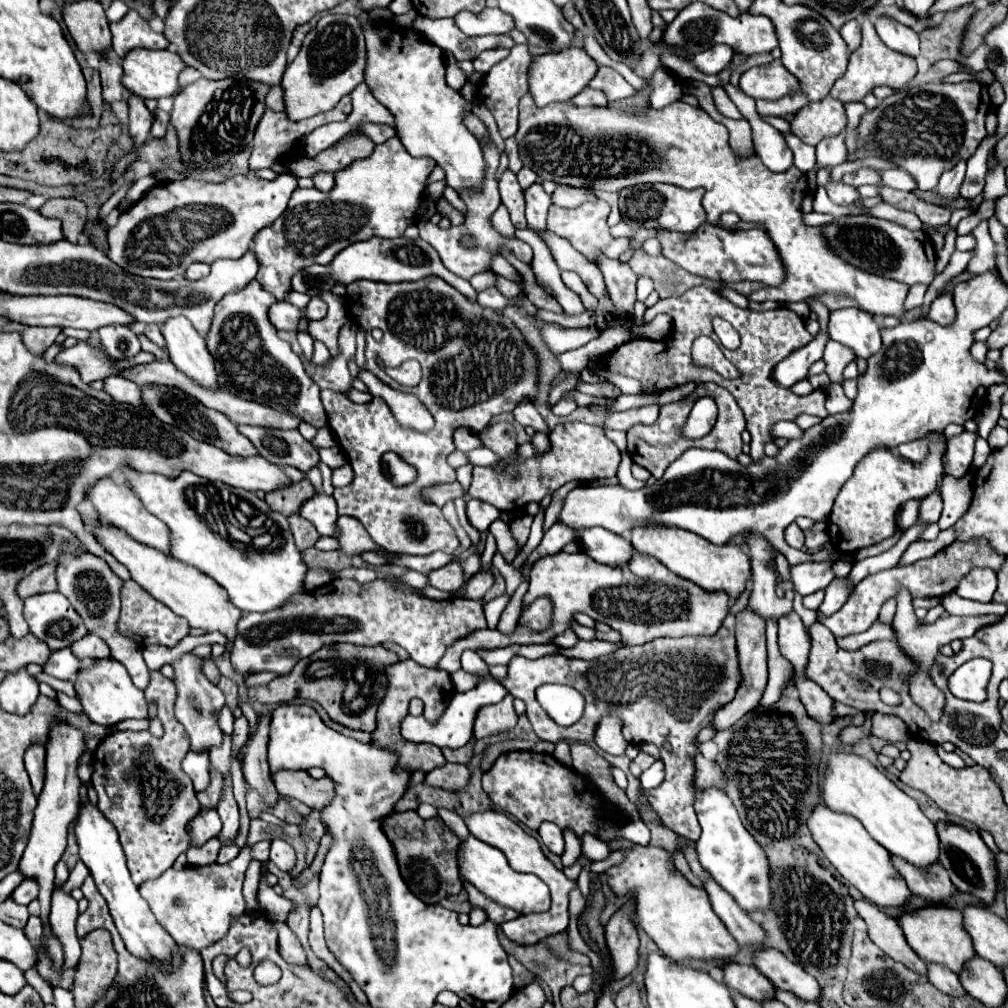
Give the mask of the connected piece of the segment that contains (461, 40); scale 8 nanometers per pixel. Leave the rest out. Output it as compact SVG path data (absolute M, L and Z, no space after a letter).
M418 15L412 23L412 29L420 33L424 39L438 45L440 49L452 53L456 61L476 59L486 49L498 49L498 47L510 49L514 45L514 41L508 35L468 37L456 27L454 19L428 19L428 17Z

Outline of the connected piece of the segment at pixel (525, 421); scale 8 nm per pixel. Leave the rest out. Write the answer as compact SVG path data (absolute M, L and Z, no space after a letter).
M524 399L524 401L518 401L516 407L514 407L514 411L512 411L512 415L514 415L516 423L520 423L520 425L530 425L530 427L534 427L536 431L548 433L548 427L546 427L544 419L542 419L540 413L532 407L530 401L526 401L526 399Z

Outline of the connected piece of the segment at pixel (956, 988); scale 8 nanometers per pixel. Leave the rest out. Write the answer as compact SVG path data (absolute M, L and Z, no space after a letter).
M928 965L928 979L938 991L942 991L950 997L966 997L968 995L964 991L958 975L952 973L950 969L944 969L944 965Z

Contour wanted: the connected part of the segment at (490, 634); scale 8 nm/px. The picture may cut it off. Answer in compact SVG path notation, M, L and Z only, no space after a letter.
M634 548L630 565L624 565L624 569L612 569L608 565L594 563L592 557L588 557L586 553L546 555L532 565L524 603L540 595L552 597L556 605L556 621L552 623L552 629L546 629L544 633L532 633L530 629L518 625L512 635L496 633L496 629L484 629L480 633L474 633L474 637L456 641L456 645L452 645L452 649L448 649L448 653L440 659L440 669L456 673L460 669L460 655L466 649L480 651L508 647L514 643L550 643L566 629L570 629L576 613L584 613L594 621L602 621L620 631L622 643L626 645L644 645L656 637L684 637L694 633L712 635L722 625L730 607L730 599L726 593L704 593L700 587L668 571L654 557L644 555Z

